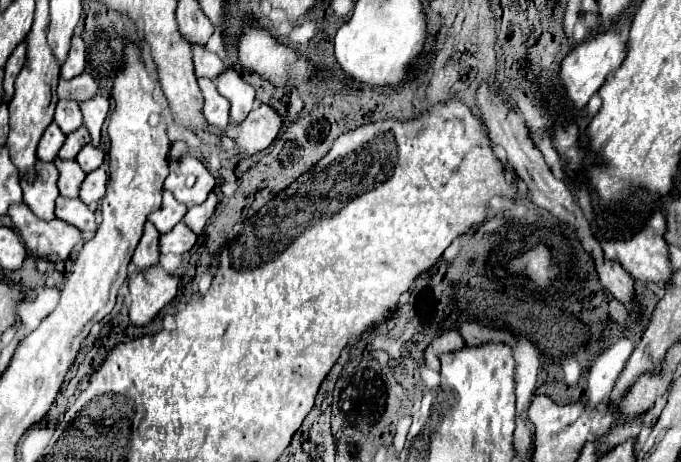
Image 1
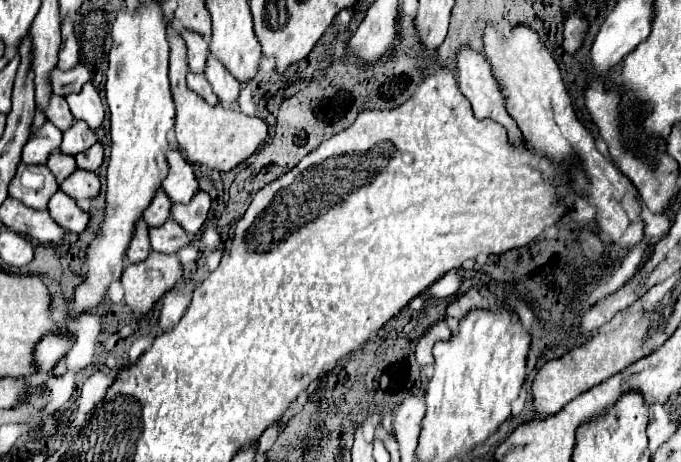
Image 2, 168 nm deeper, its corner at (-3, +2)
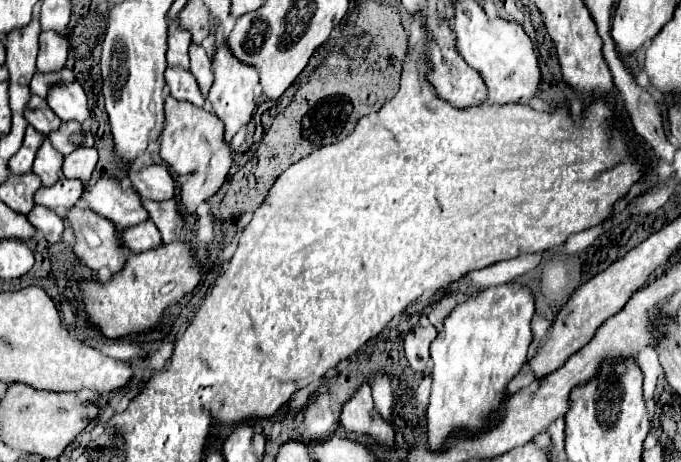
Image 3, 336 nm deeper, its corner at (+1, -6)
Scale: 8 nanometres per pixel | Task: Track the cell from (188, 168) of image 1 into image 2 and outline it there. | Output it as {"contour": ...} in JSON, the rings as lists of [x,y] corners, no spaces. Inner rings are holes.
{"contour":[[[169,150],[167,152],[167,164],[169,164],[169,174],[163,180],[161,188],[167,192],[167,196],[173,202],[187,204],[193,194],[197,192],[197,178],[191,168],[191,164],[185,162],[179,150]]]}

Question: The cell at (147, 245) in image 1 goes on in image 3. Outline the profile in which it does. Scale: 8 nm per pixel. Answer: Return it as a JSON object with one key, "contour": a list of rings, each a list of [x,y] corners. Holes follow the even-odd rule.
{"contour":[[[71,208],[67,214],[67,222],[73,224],[73,228],[75,228],[75,236],[77,236],[75,254],[79,258],[83,258],[89,268],[99,270],[103,266],[109,266],[111,272],[123,270],[123,266],[127,262],[127,250],[121,244],[121,230],[115,224],[111,224],[111,220],[99,216],[93,210]],[[81,226],[87,226],[97,232],[97,236],[101,238],[101,244],[97,248],[91,248],[85,242],[83,234],[79,230]]]}

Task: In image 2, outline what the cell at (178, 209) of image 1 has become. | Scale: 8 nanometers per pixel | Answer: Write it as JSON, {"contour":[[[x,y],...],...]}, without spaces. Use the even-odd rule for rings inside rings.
{"contour":[[[159,188],[159,192],[155,192],[151,204],[145,208],[143,220],[145,220],[149,226],[159,226],[159,224],[163,224],[163,222],[169,218],[171,204],[173,204],[173,202],[169,200],[169,196]]]}

